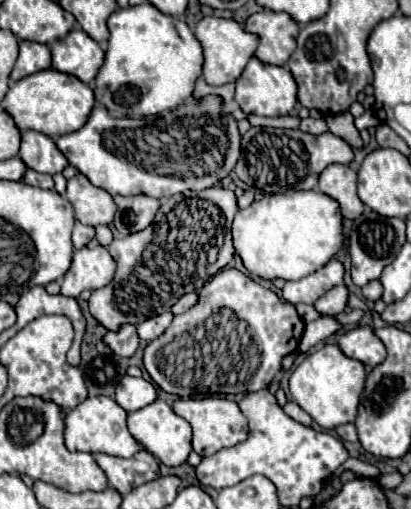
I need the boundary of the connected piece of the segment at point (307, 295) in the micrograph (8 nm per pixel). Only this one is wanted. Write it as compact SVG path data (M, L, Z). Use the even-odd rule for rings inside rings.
M332 259L328 265L318 269L316 273L298 279L298 281L286 281L282 293L288 303L308 303L312 305L316 299L320 299L326 291L330 291L336 285L342 285L344 267L340 261Z

